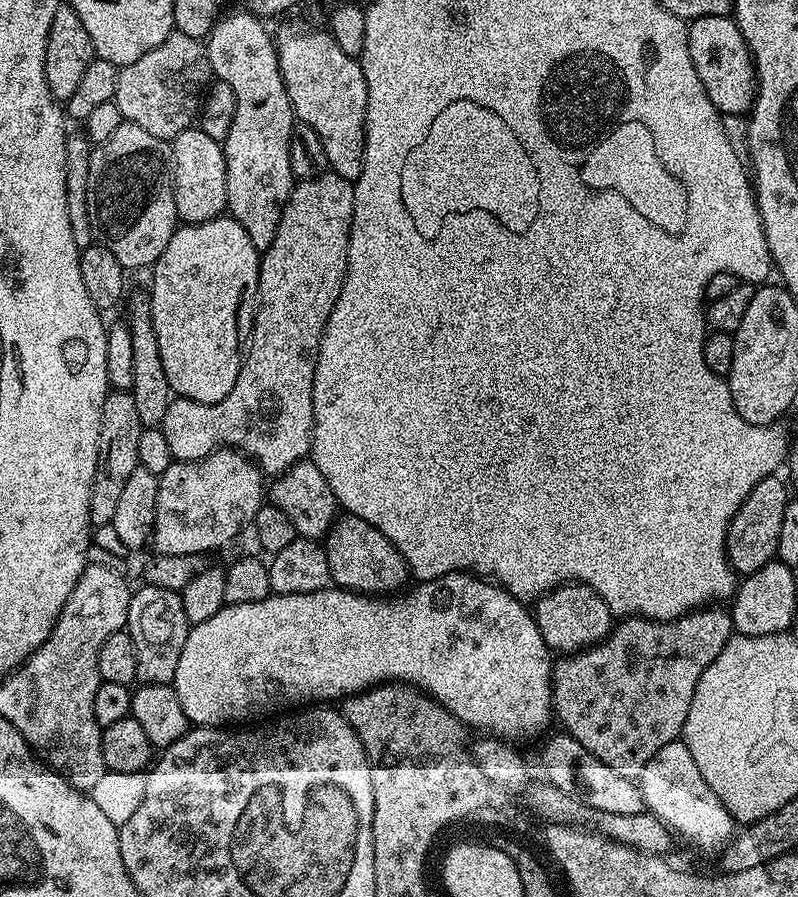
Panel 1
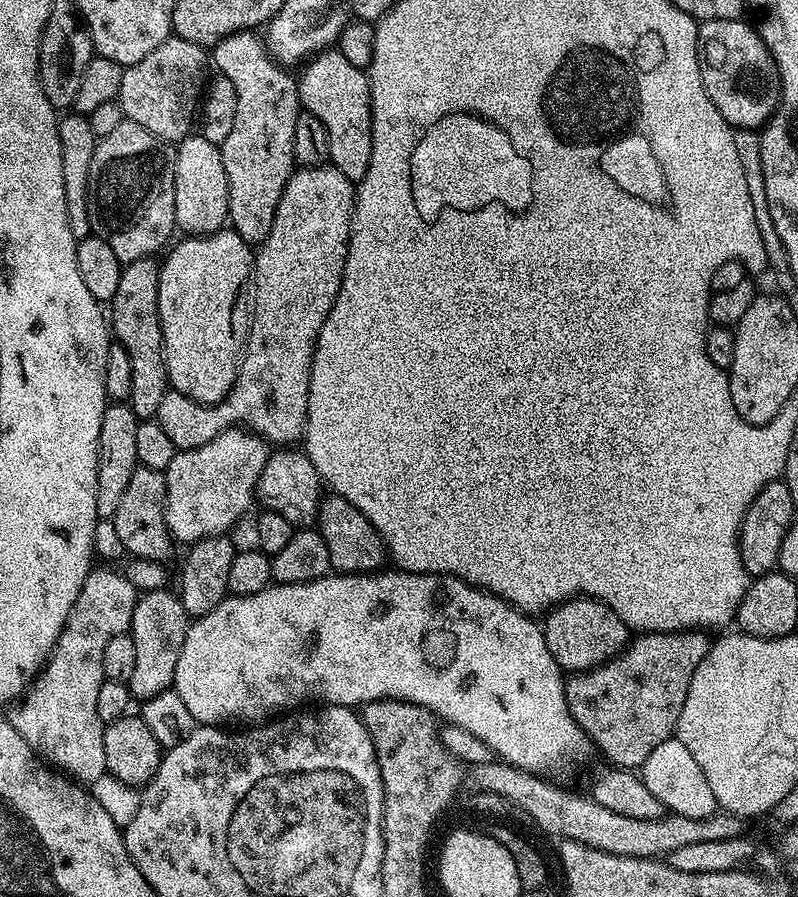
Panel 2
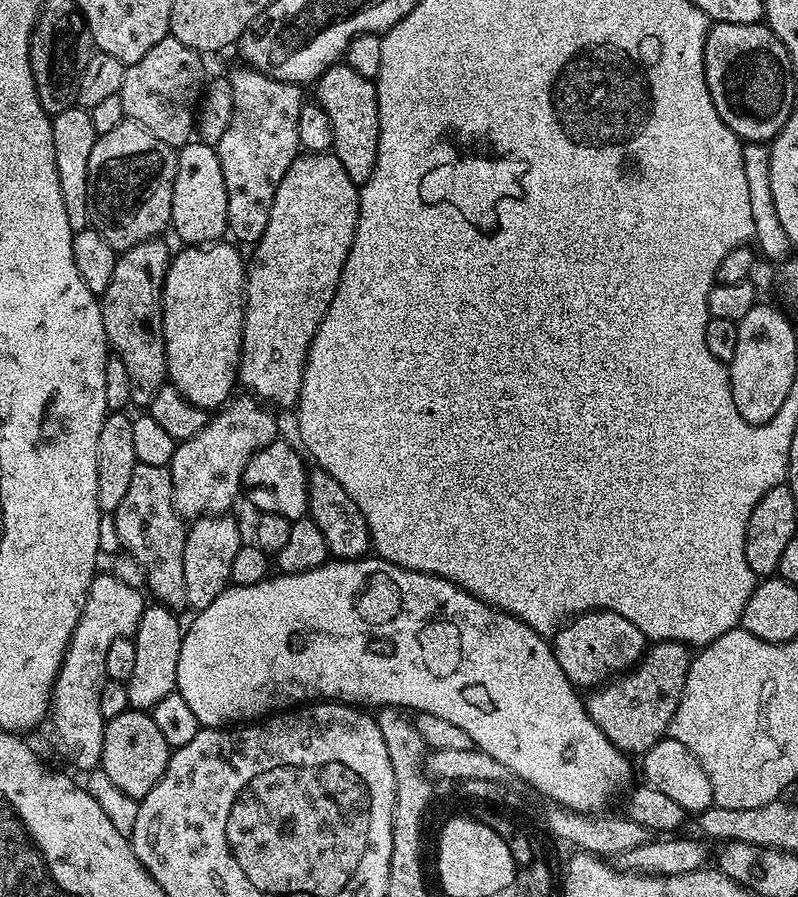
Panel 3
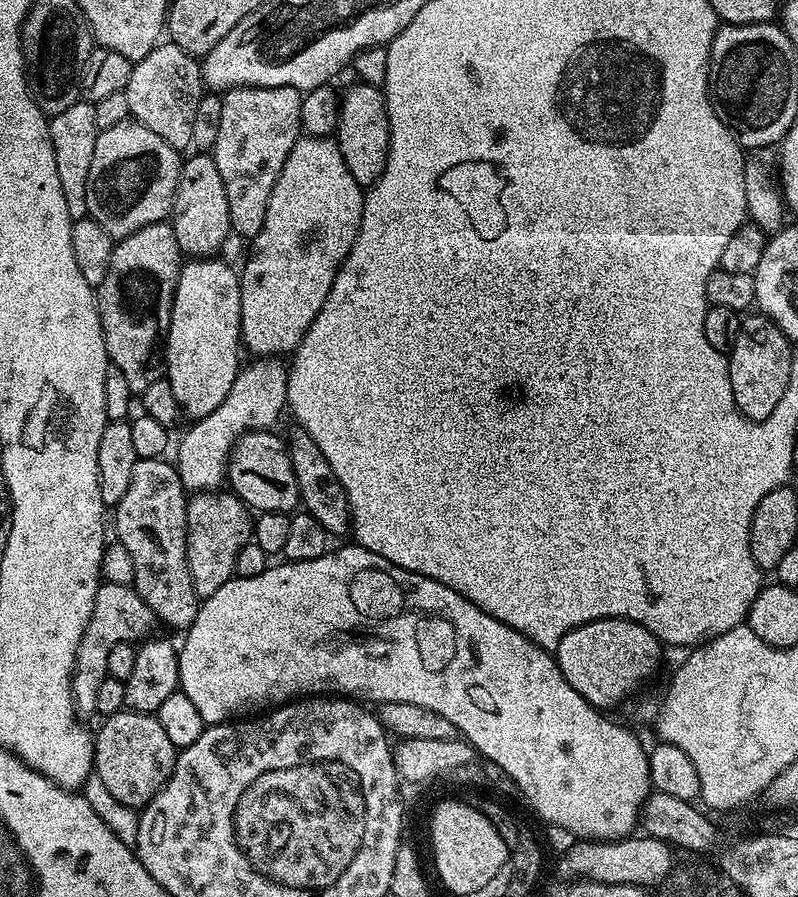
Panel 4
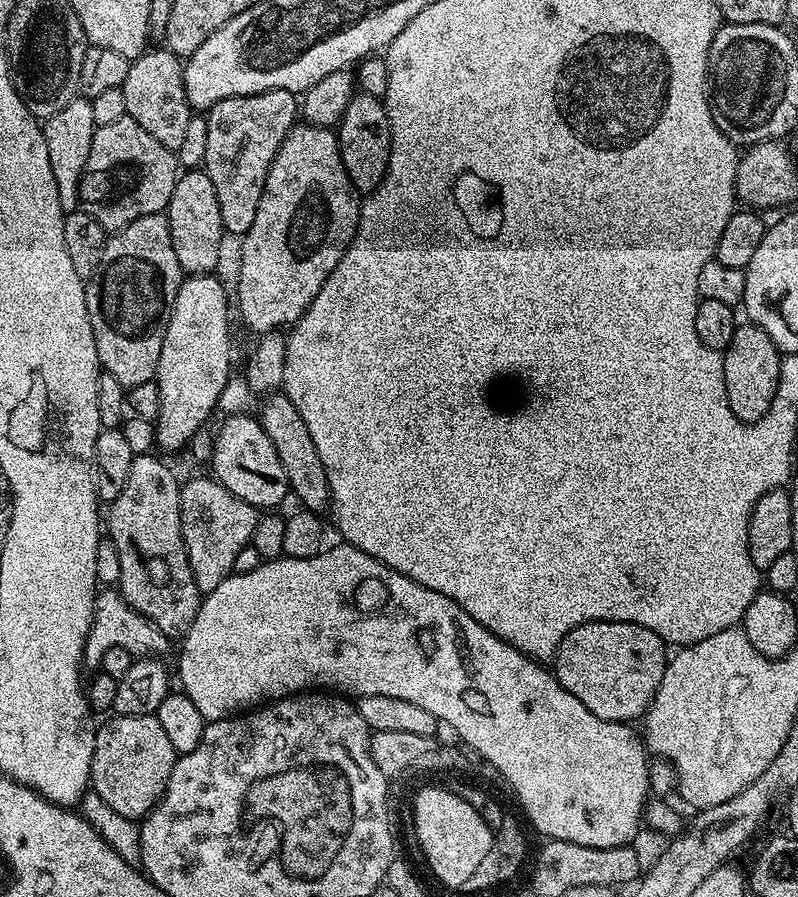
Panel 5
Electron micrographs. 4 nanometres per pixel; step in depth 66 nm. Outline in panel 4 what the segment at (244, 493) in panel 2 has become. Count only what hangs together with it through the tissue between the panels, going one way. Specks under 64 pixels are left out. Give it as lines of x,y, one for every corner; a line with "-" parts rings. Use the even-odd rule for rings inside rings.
257,357
236,373
230,394
222,398
218,410
195,421
192,429
180,440
174,463
180,481
189,493
211,492
225,483
228,474
228,458
240,437
247,432
275,429
280,415
286,412
288,403
287,365
279,357

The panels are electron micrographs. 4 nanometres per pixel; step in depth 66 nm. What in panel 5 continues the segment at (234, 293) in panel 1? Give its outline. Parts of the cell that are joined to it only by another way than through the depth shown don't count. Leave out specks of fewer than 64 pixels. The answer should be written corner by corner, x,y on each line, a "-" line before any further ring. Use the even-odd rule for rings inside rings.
192,274
187,277
181,283
178,294
176,295
176,301
172,307
172,317
168,323
168,329
166,330
166,338
162,342
162,354
160,355
160,361
156,367
156,387
160,393
160,406
156,414
156,442
162,449
165,448
168,452
176,452
179,448
187,449
191,445
193,438
196,437
197,432
201,431
205,427
204,423
208,420
208,415
211,412
217,411
216,403
218,398
222,394
222,390
226,386
228,377
233,375
234,368
232,368
232,332
228,329
228,296
230,300
230,292
224,289
224,284
220,280
215,280
217,277
212,274

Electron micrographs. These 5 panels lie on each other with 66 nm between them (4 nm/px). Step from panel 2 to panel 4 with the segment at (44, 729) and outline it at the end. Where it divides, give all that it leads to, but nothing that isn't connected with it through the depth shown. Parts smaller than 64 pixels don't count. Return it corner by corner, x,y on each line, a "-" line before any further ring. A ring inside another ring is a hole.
101,583
94,598
94,610
90,614
90,622
80,639
76,665
72,671
72,702
77,713
84,714
90,708
90,698
95,697
98,686
102,686
108,675
106,654
115,644
135,645
145,638
151,637
154,613
146,602
137,594
131,584
118,586
117,584

